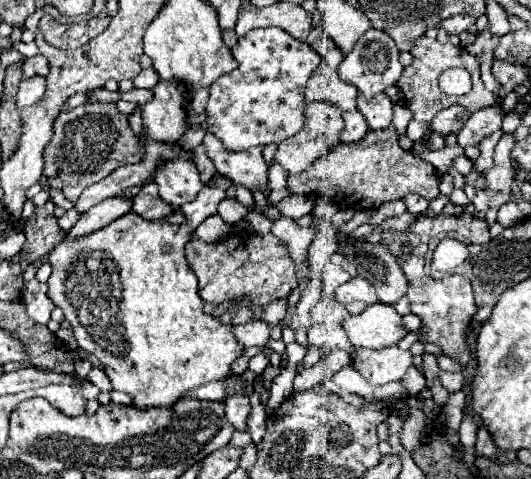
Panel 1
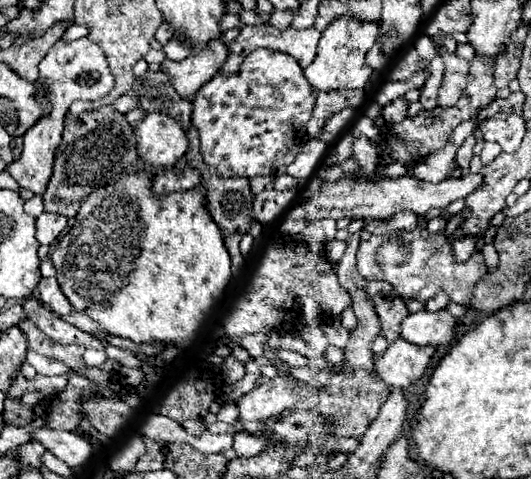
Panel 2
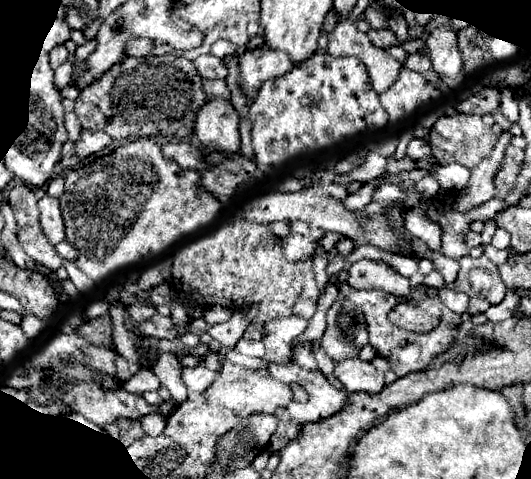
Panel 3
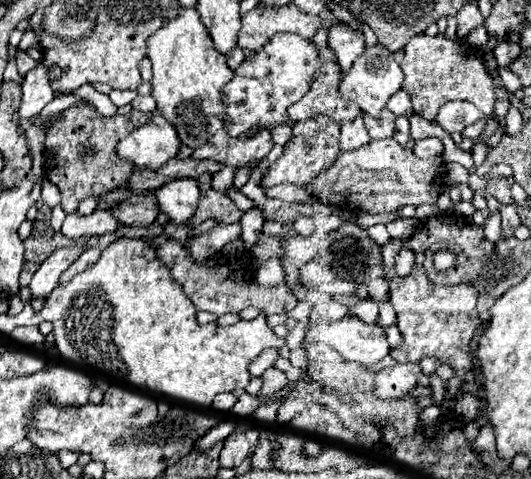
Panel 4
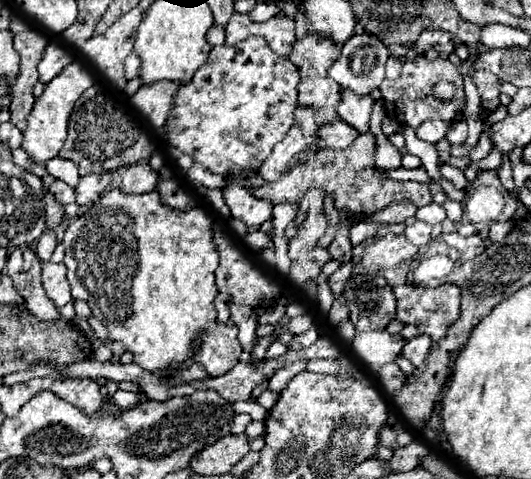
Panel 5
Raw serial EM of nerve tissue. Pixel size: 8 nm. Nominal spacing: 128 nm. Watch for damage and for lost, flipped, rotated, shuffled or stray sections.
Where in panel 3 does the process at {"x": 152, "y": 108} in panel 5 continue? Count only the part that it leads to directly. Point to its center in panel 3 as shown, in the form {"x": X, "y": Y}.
{"x": 254, "y": 68}

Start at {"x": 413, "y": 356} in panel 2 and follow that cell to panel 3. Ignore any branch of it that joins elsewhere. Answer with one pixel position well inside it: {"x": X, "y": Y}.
{"x": 323, "y": 399}

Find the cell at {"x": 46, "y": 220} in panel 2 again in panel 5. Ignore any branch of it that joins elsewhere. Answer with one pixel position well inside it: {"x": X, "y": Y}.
{"x": 90, "y": 189}

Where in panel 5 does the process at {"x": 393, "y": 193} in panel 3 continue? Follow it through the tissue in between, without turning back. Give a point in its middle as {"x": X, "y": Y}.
{"x": 403, "y": 174}

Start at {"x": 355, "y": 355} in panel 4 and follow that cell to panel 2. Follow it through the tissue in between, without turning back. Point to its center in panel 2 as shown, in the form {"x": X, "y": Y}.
{"x": 425, "y": 328}

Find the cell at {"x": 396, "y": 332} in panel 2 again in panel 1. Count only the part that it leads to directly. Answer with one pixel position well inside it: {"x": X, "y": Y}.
{"x": 373, "y": 261}

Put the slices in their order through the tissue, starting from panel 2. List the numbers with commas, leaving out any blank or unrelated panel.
2, 3, 5, 1, 4

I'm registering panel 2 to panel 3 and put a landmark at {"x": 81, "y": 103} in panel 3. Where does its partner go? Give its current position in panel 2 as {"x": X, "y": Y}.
{"x": 40, "y": 191}

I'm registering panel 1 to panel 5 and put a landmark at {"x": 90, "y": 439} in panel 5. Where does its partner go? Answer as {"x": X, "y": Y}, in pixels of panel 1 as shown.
{"x": 80, "y": 449}

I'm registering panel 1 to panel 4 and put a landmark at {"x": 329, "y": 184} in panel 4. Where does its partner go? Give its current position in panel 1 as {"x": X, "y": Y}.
{"x": 330, "y": 181}

